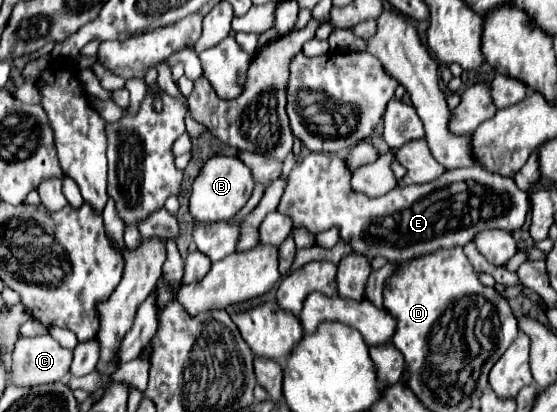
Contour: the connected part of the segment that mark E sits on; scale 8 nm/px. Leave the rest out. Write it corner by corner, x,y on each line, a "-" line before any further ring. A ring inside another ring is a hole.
312,152
292,168
278,210
290,216
296,226
306,226
314,234
340,226
340,238
352,242
356,254
366,258
384,256
400,264
438,250
462,248
474,242
482,230
520,230
528,214
528,194
512,178
480,166
446,170
428,184
396,186
378,198
352,192
350,176
342,158

